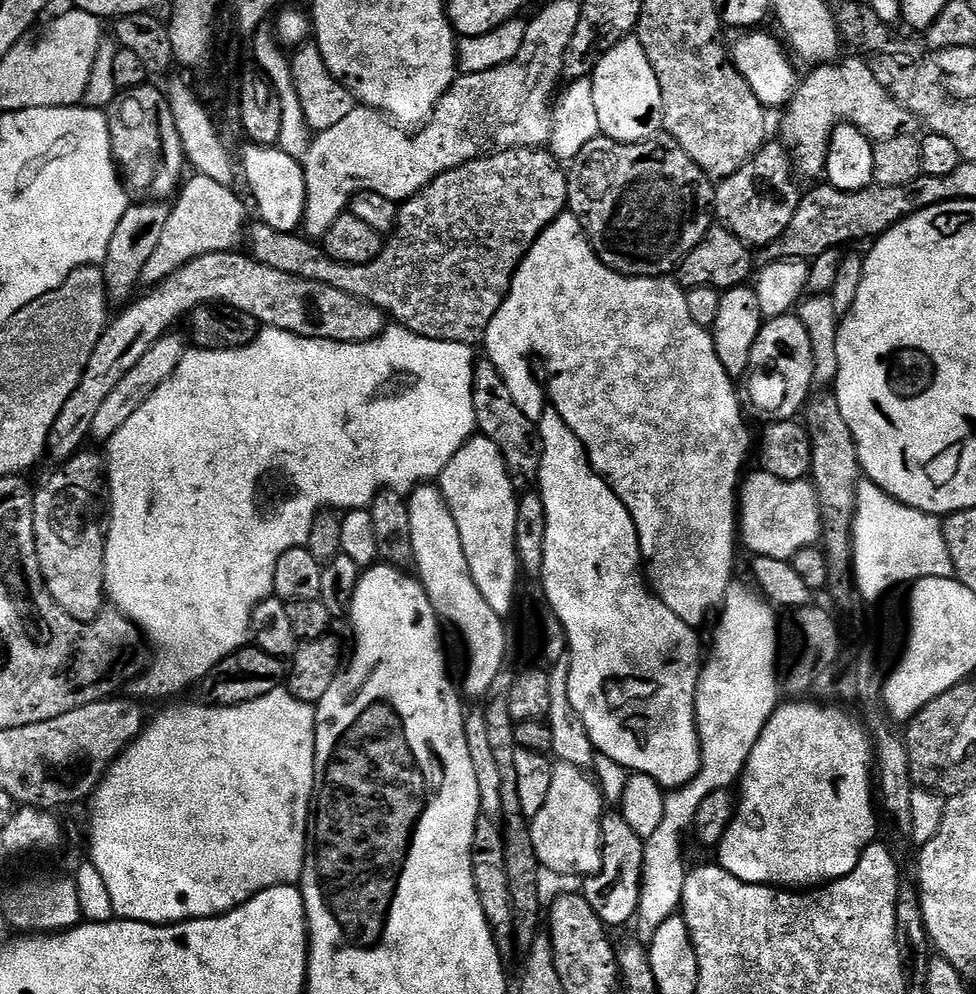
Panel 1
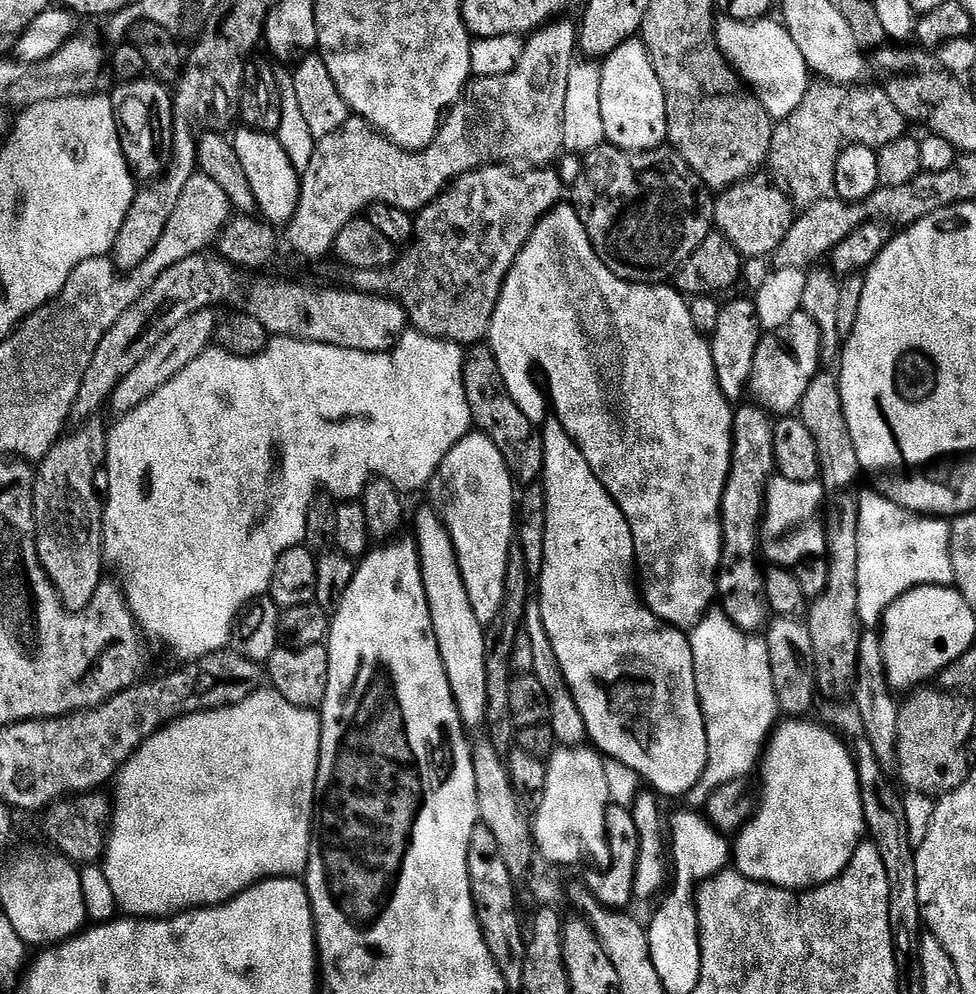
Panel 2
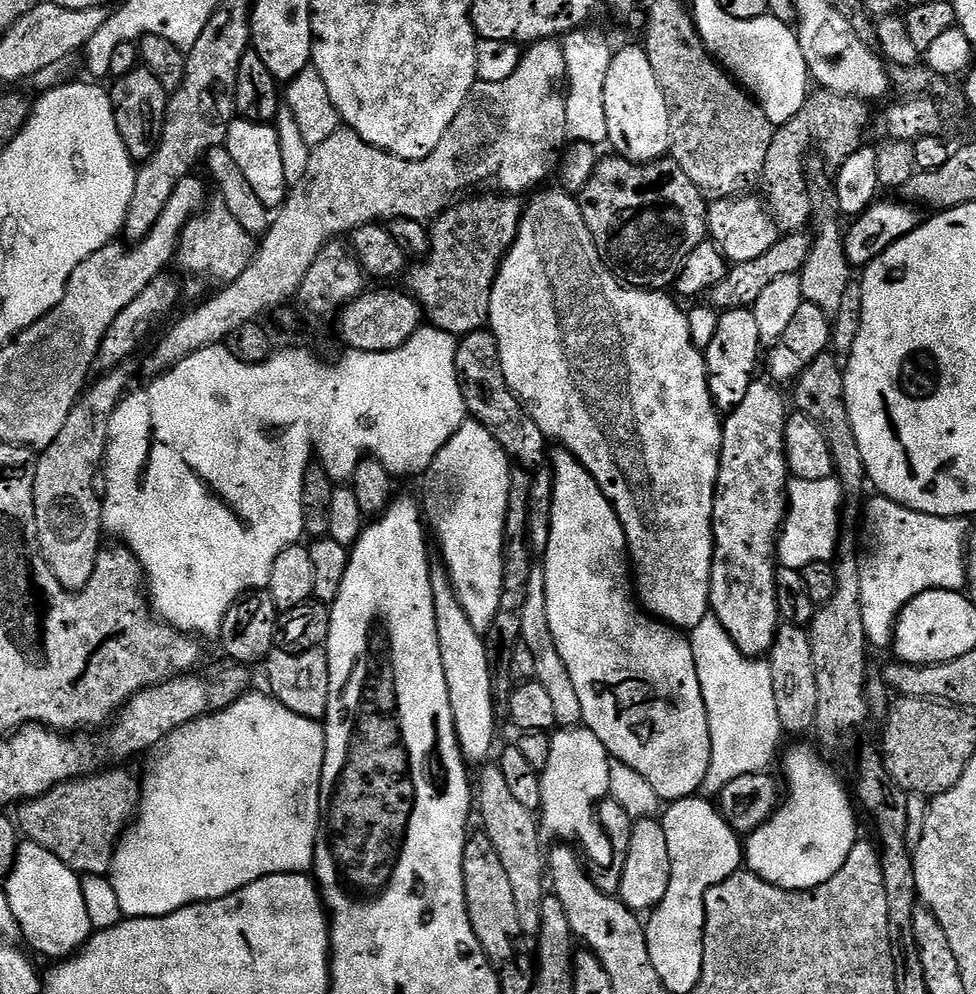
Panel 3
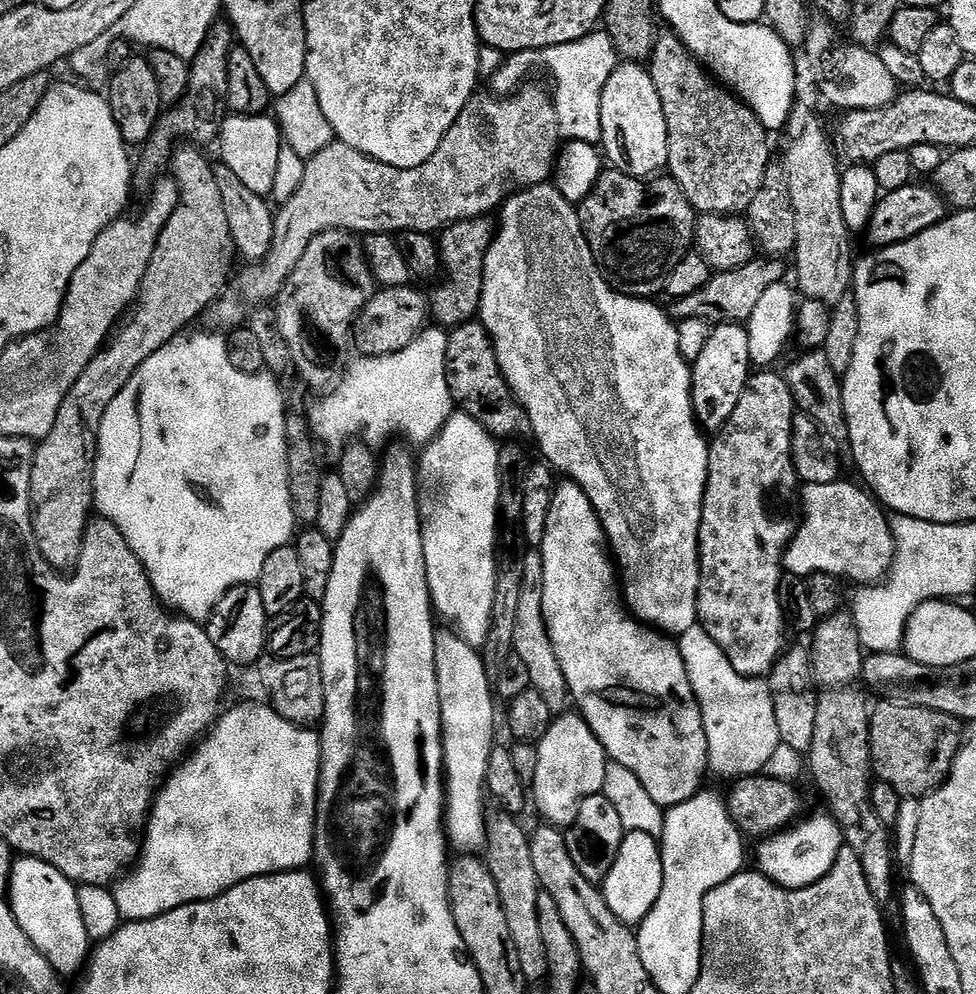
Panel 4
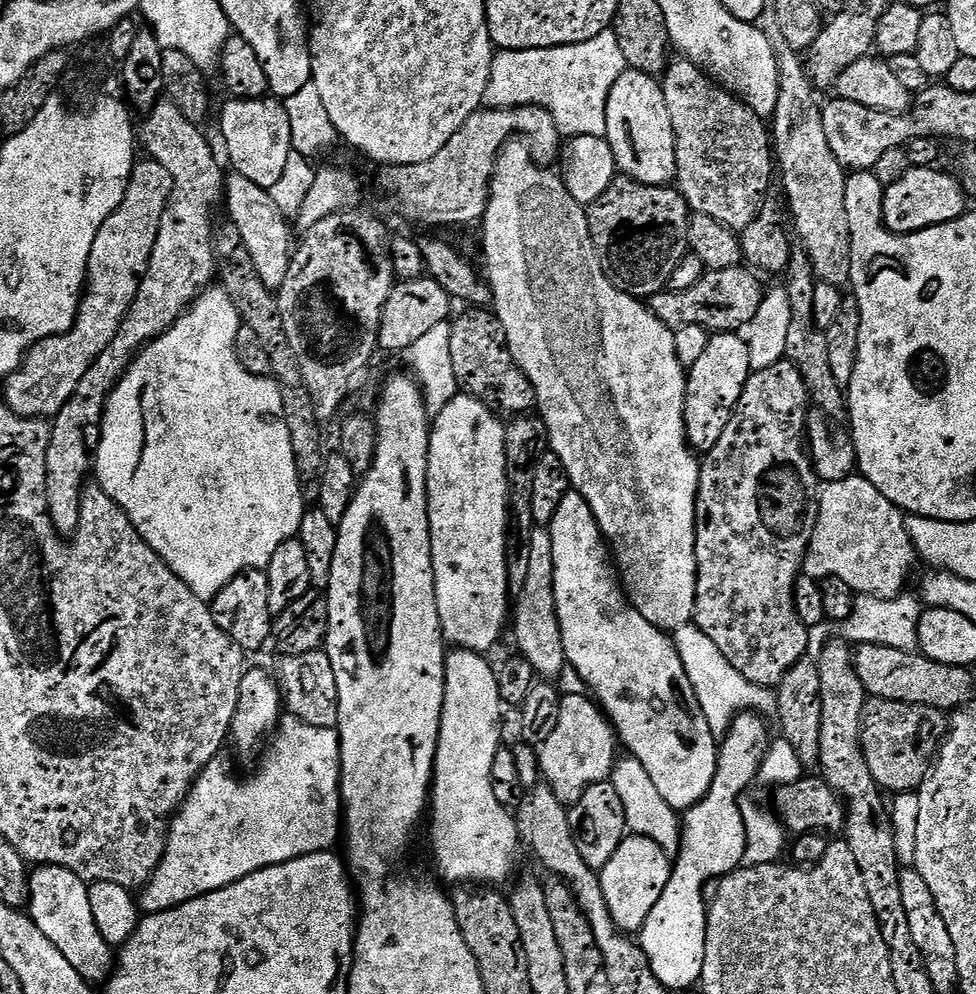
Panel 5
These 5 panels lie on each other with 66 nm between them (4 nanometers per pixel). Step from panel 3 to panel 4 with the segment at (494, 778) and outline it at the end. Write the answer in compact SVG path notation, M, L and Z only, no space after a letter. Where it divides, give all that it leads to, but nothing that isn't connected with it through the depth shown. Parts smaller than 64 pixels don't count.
M512 814L491 817L490 847L487 849L486 863L492 871L506 910L506 922L510 922L510 934L518 946L518 954L529 978L549 975L547 948L543 942L542 925L539 921L538 900L542 891L538 873L534 870L533 855L529 844L529 833L519 824Z

